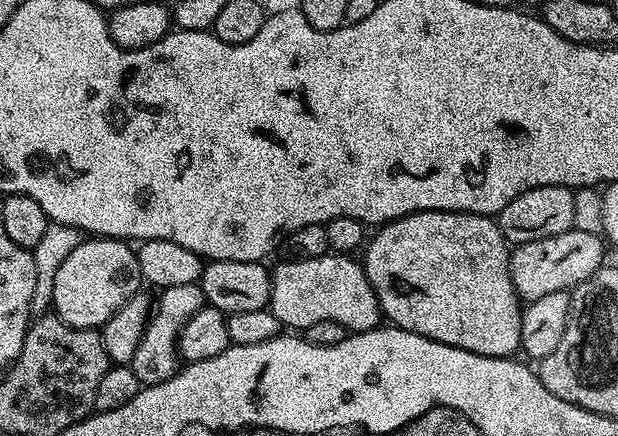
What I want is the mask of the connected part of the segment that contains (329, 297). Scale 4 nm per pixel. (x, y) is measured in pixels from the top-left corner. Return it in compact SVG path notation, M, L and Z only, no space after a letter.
M326 254L306 260L286 259L284 263L272 265L269 277L271 292L267 307L286 329L304 330L314 322L339 322L339 326L343 326L350 333L355 333L366 332L382 323L381 307L375 298L375 290L367 278L364 267L358 261L356 264L353 258L345 254Z

